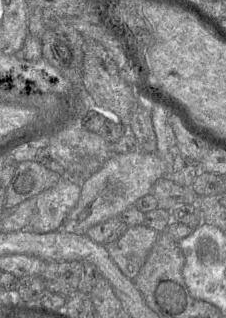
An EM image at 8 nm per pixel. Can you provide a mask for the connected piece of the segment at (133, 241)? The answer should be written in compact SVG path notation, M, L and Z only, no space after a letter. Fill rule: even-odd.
M130 226L115 242L104 244L121 272L133 280L144 265L159 233L147 226Z

